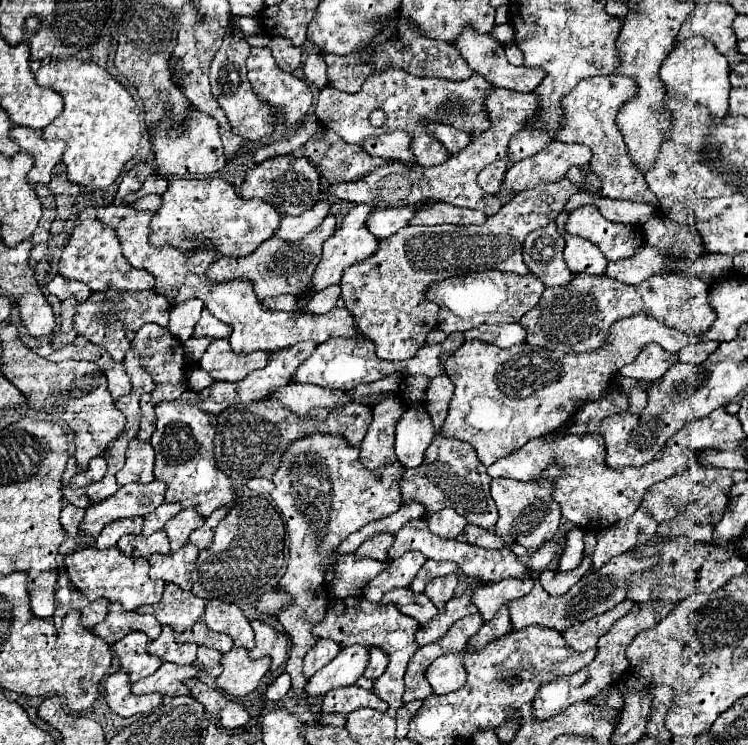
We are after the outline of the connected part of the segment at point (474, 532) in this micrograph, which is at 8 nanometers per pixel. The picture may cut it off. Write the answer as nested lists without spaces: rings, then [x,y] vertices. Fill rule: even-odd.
[[[467,525],[465,527],[465,539],[469,543],[477,545],[477,547],[483,547],[483,549],[503,549],[505,547],[503,537],[495,535],[489,529],[481,529],[477,525]]]

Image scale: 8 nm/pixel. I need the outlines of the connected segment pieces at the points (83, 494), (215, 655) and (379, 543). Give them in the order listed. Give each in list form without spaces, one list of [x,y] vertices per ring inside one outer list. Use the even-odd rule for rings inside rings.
[[[65,487],[63,489],[63,497],[71,503],[71,505],[75,505],[75,507],[81,507],[81,509],[87,509],[89,505],[93,505],[93,499],[89,499],[89,495],[87,495],[87,491],[85,489],[71,489],[71,487]]]
[[[205,646],[198,647],[196,659],[207,670],[210,677],[217,678],[223,671],[220,663],[221,657],[222,654],[215,649]]]
[[[381,533],[381,535],[365,541],[357,549],[357,553],[359,553],[359,557],[373,557],[373,559],[379,559],[379,561],[387,561],[387,551],[393,545],[393,541],[395,541],[395,535]]]

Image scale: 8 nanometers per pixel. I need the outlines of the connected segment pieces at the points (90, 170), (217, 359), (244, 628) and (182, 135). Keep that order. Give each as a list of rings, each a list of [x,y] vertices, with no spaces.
[[[75,57],[47,59],[35,73],[35,79],[43,87],[59,91],[65,101],[61,115],[41,129],[41,135],[45,139],[67,141],[67,149],[63,153],[67,179],[85,187],[107,189],[139,149],[141,115],[131,93],[107,69]]]
[[[215,339],[203,355],[203,369],[217,381],[237,383],[245,379],[251,371],[261,369],[265,365],[267,365],[265,351],[237,355],[233,353],[229,339]]]
[[[209,599],[205,607],[205,623],[209,629],[219,633],[229,633],[237,647],[253,649],[255,633],[249,625],[249,619],[235,603],[225,603],[219,599]]]
[[[193,109],[193,113],[187,117],[183,131],[173,129],[169,115],[165,117],[165,121],[161,119],[157,125],[153,125],[151,143],[153,143],[153,151],[155,151],[157,175],[167,177],[167,179],[185,177],[185,175],[213,175],[225,165],[217,121],[197,109]]]

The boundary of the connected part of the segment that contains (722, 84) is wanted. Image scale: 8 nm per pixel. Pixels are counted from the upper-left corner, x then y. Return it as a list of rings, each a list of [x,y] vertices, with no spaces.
[[[689,37],[681,45],[675,45],[673,51],[665,57],[659,77],[665,85],[665,91],[671,95],[683,95],[699,105],[709,109],[709,115],[713,123],[721,123],[723,117],[727,115],[727,105],[729,105],[729,65],[725,55],[717,53],[715,45],[709,41],[701,41],[701,37]]]

